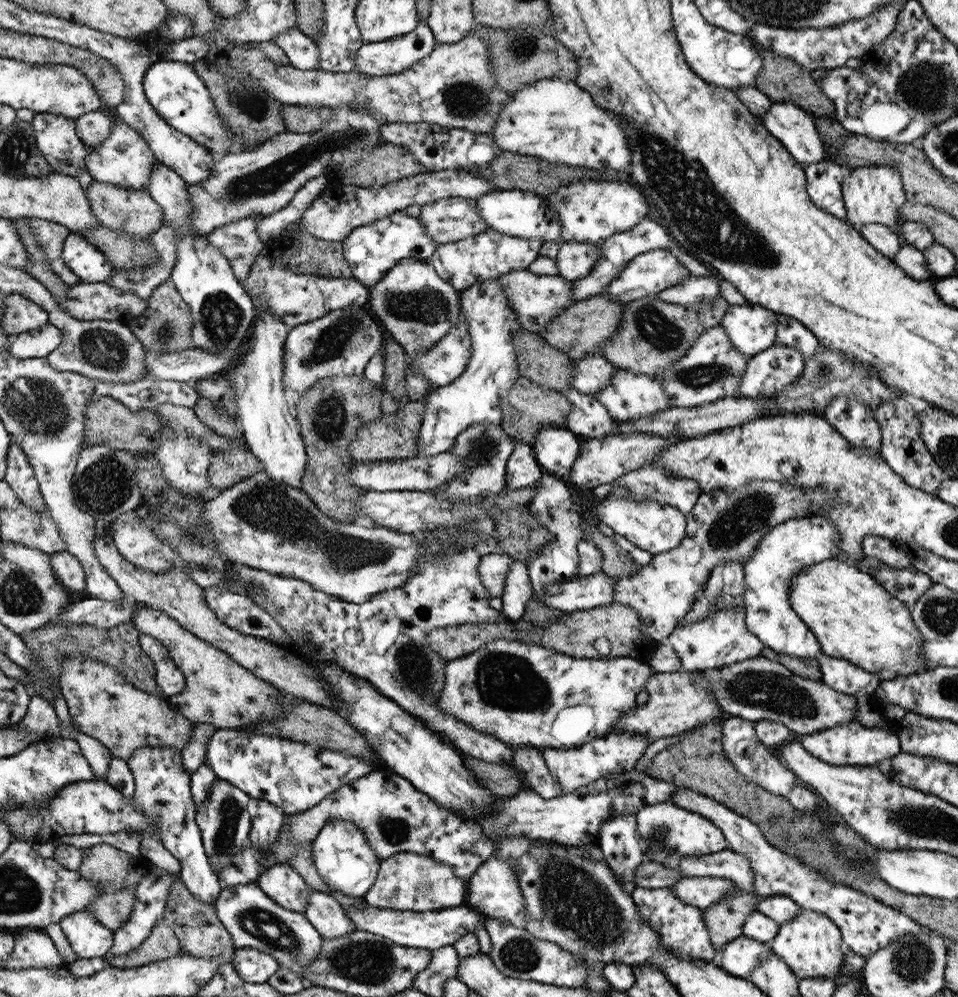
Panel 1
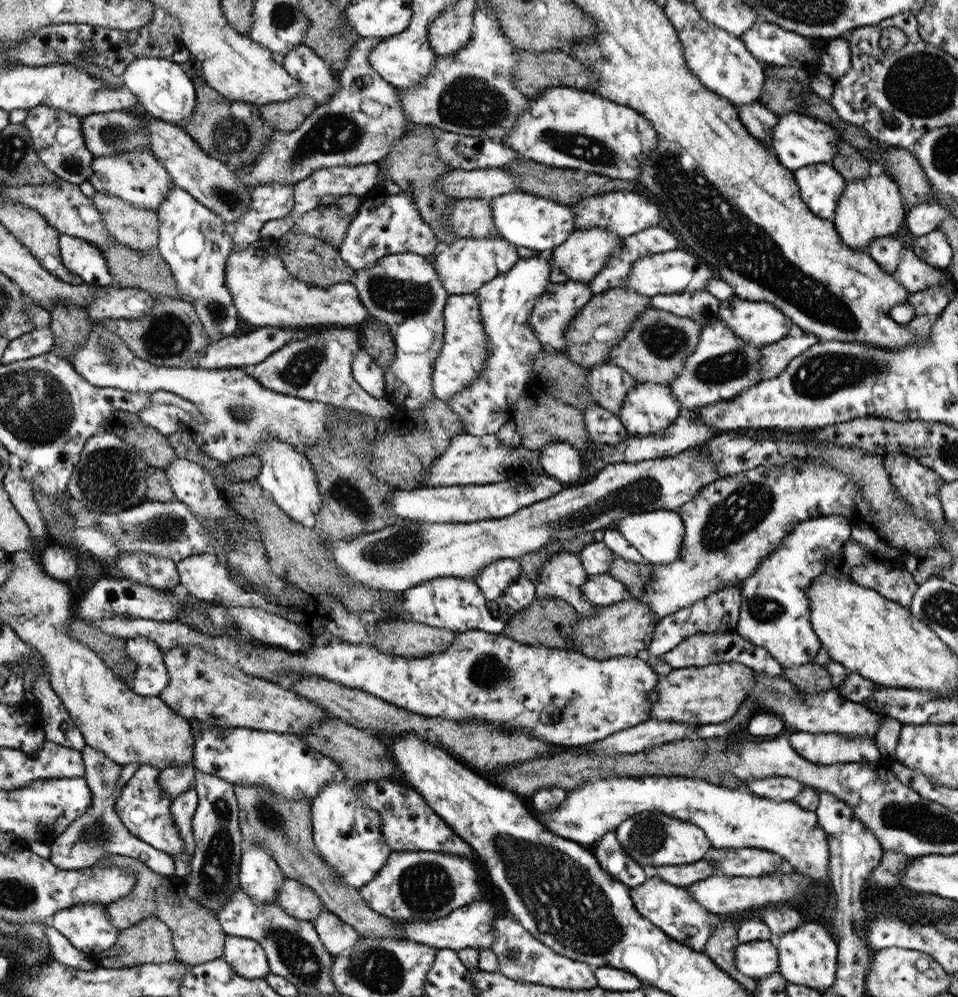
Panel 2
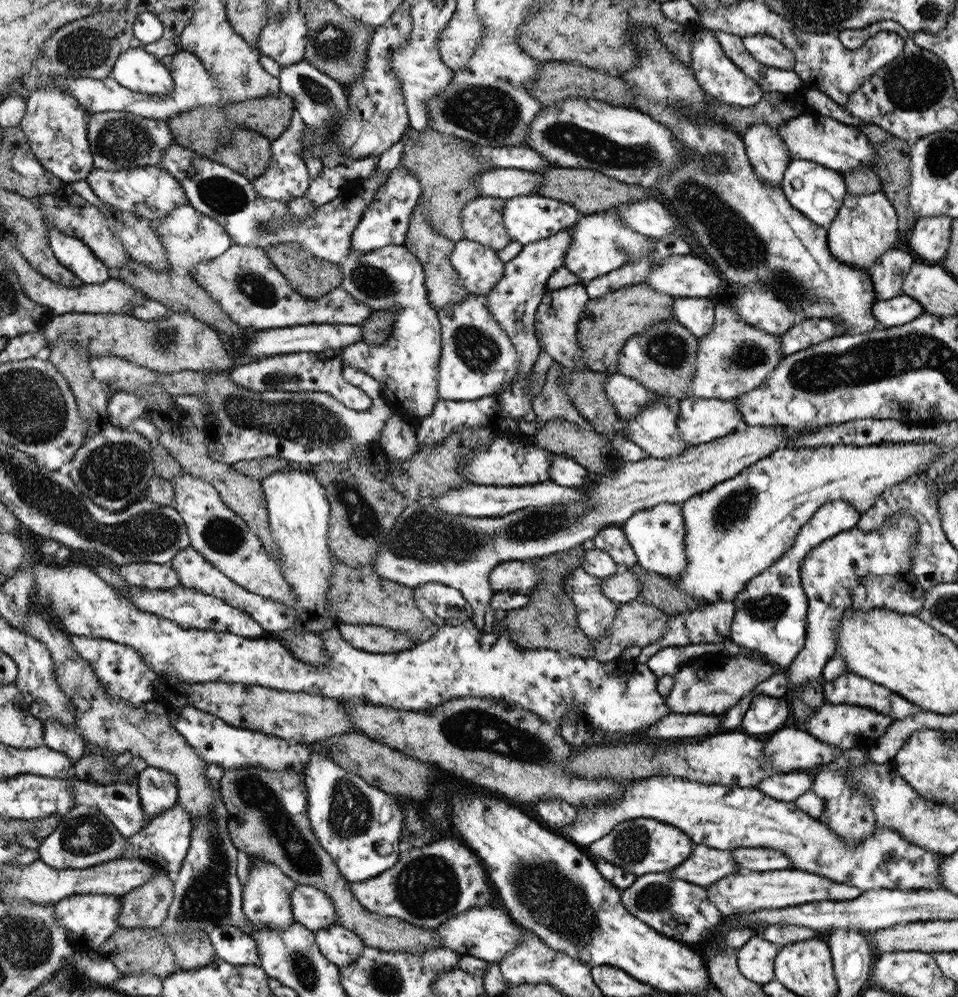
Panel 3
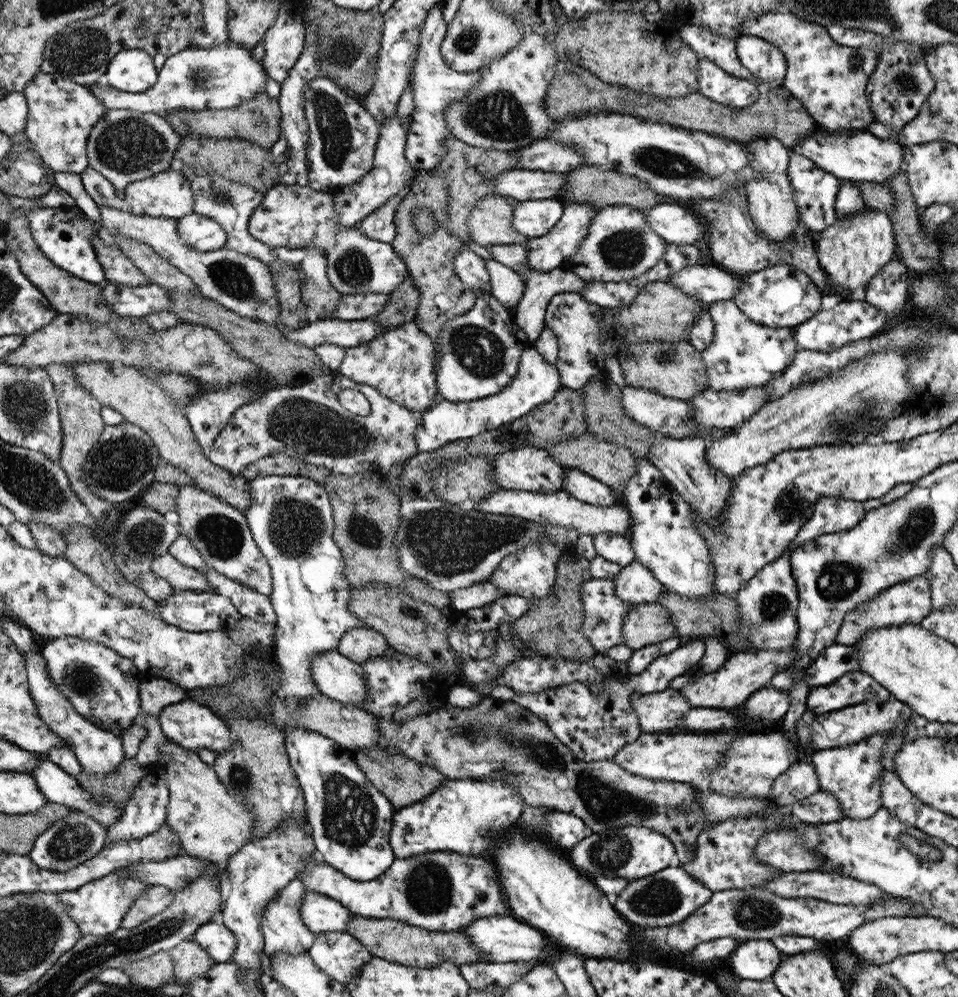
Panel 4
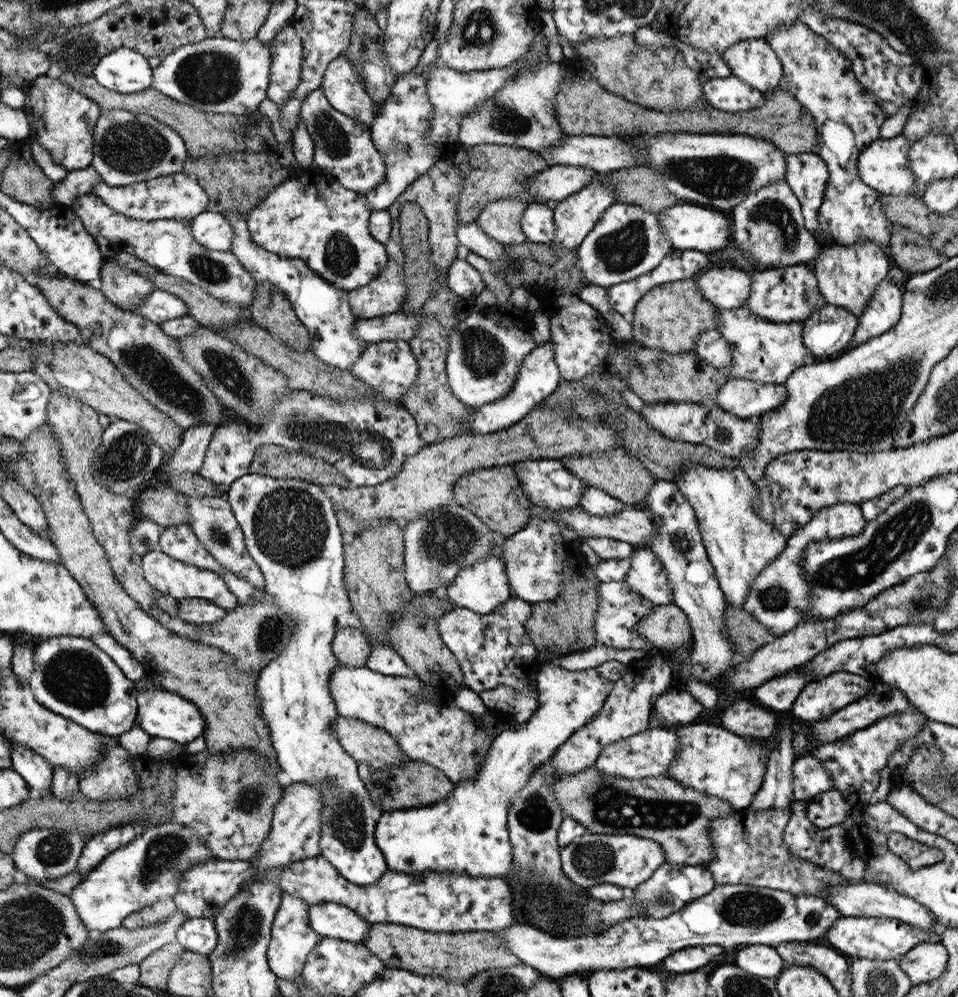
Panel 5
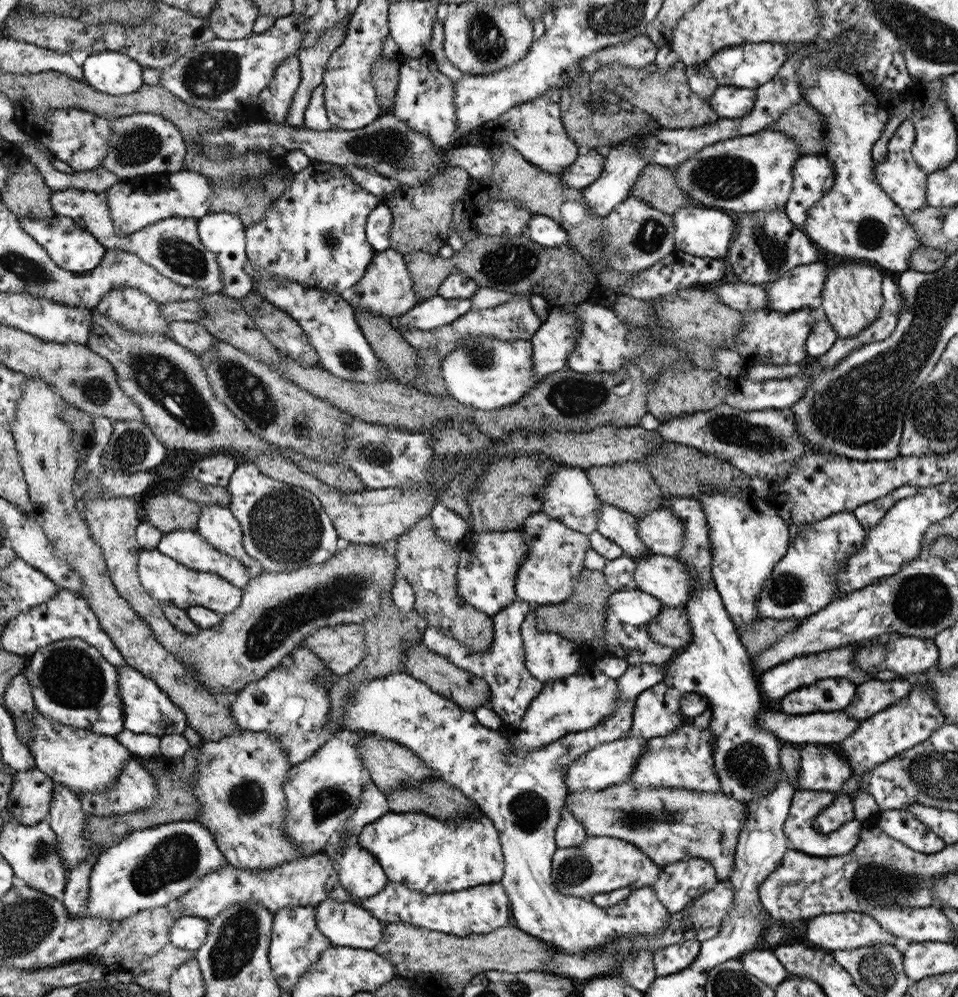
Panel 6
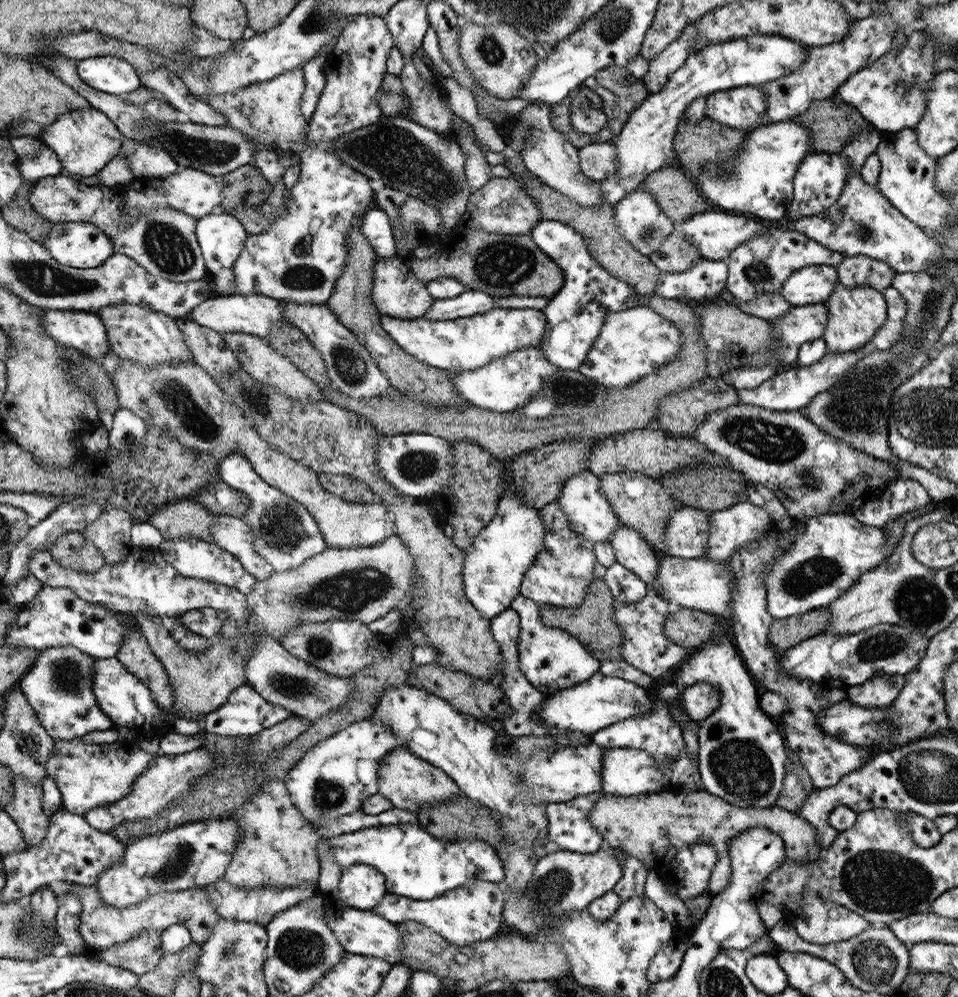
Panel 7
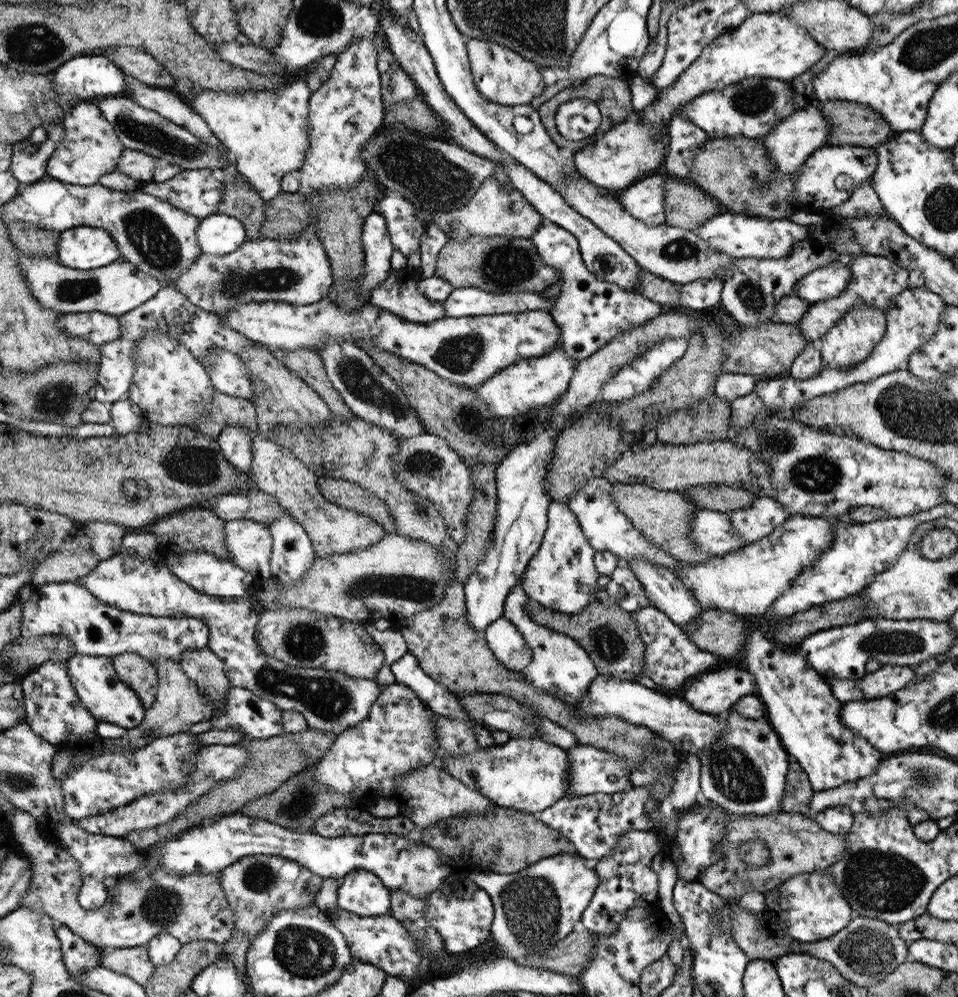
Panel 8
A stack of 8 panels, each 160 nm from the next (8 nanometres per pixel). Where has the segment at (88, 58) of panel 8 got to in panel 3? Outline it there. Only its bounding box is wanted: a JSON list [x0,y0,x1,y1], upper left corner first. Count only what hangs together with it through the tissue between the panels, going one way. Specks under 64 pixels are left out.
[111,48,176,97]

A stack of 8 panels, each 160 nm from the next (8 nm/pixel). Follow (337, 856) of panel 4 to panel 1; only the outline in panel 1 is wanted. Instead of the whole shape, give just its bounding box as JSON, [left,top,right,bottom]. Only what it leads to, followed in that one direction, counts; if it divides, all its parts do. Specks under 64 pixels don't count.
[311,817,380,898]

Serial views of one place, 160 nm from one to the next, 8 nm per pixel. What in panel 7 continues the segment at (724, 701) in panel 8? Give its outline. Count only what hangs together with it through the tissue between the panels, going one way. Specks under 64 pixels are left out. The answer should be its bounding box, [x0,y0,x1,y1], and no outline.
[679,682,720,721]

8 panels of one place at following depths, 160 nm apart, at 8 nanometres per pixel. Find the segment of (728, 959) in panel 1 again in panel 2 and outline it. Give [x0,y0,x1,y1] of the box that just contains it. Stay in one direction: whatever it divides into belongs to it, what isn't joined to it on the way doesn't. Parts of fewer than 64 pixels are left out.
[736,940,779,981]

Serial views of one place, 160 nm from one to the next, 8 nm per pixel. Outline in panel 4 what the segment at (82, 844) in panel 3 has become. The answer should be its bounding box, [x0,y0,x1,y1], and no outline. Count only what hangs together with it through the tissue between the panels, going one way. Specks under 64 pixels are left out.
[27,811,107,872]

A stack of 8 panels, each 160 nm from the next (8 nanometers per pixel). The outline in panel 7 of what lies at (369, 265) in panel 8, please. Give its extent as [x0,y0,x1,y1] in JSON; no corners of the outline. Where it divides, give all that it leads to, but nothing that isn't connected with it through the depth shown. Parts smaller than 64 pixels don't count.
[362,209,396,258]

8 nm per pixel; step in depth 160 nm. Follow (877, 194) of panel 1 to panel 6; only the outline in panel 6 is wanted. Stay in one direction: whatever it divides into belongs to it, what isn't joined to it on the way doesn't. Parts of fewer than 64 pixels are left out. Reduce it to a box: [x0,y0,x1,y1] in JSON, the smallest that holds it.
[821,261,883,338]

